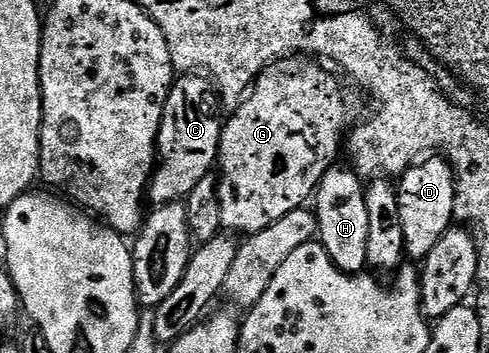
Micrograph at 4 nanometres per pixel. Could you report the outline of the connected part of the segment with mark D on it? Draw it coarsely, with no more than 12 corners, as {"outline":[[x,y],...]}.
{"outline":[[427,158],[397,184],[405,254],[428,257],[456,217],[449,162]]}

